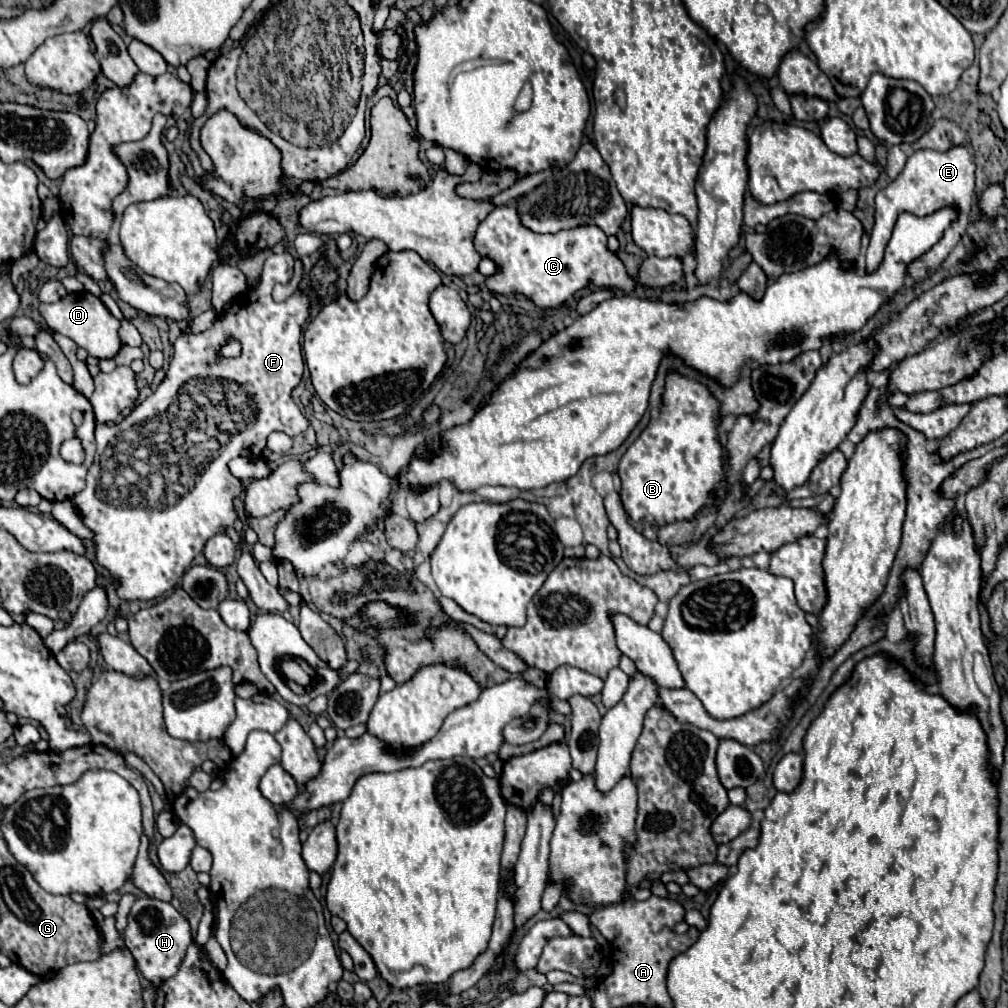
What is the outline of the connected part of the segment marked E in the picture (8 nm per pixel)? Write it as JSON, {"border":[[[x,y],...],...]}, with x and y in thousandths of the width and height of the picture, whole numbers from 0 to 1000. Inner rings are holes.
{"border":[[[947,145],[941,151],[926,151],[926,149],[914,149],[908,151],[896,171],[876,188],[872,188],[868,196],[868,224],[864,228],[864,240],[860,246],[860,258],[858,258],[858,270],[868,270],[876,258],[878,244],[884,236],[886,224],[890,220],[890,214],[896,210],[904,210],[906,214],[920,214],[924,210],[930,210],[934,206],[945,204],[949,208],[949,218],[938,228],[932,242],[922,246],[912,258],[906,258],[900,264],[900,274],[906,280],[916,280],[922,276],[941,254],[941,250],[949,244],[953,234],[957,232],[961,224],[961,208],[965,202],[965,187],[967,187],[967,161],[961,145]]]}

